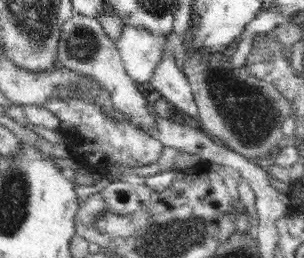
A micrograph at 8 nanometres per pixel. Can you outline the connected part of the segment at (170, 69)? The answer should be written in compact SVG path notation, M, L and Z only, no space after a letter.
M169 50L164 51L162 61L158 63L152 79L147 84L153 90L158 91L167 103L178 110L178 117L182 113L191 118L199 118L196 101L193 98L193 91L188 78L174 62L174 56Z

